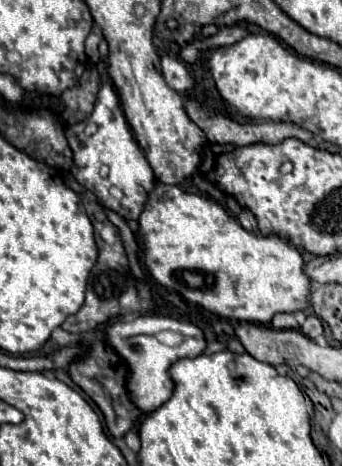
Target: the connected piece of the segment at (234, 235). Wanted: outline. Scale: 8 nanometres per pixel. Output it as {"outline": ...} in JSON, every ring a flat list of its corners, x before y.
{"outline":[[155,183,139,217,139,239,145,253,145,267,165,289,183,295,187,301,207,309,213,315,237,321,271,323,275,313,293,313,309,307,309,277,303,273,299,249,287,245,281,237,263,237,247,233,217,201,205,195,185,193,177,185]]}

